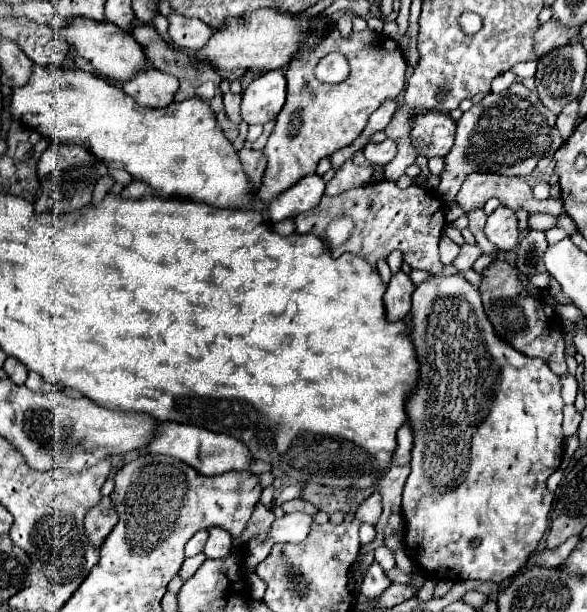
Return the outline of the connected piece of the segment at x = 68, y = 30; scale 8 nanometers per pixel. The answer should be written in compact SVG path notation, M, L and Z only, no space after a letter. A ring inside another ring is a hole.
M77 18L77 22L69 22L69 26L57 26L57 38L73 46L75 54L85 58L93 64L97 74L105 76L107 80L115 84L123 84L125 80L131 80L137 72L145 70L149 66L145 54L141 52L141 46L135 42L135 38L129 32L123 32L121 28L109 24L109 22L89 22L89 18Z

